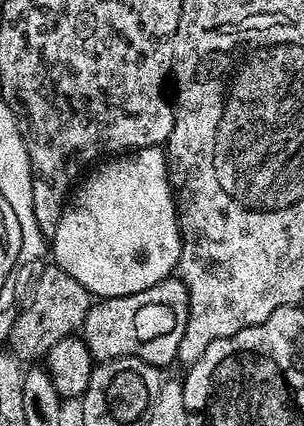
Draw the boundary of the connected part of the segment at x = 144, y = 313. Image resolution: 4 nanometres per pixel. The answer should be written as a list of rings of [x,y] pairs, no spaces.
[[[169,276],[142,292],[130,296],[105,298],[89,308],[82,337],[97,363],[112,358],[137,358],[157,368],[177,361],[178,344],[186,332],[188,289],[179,277]]]

